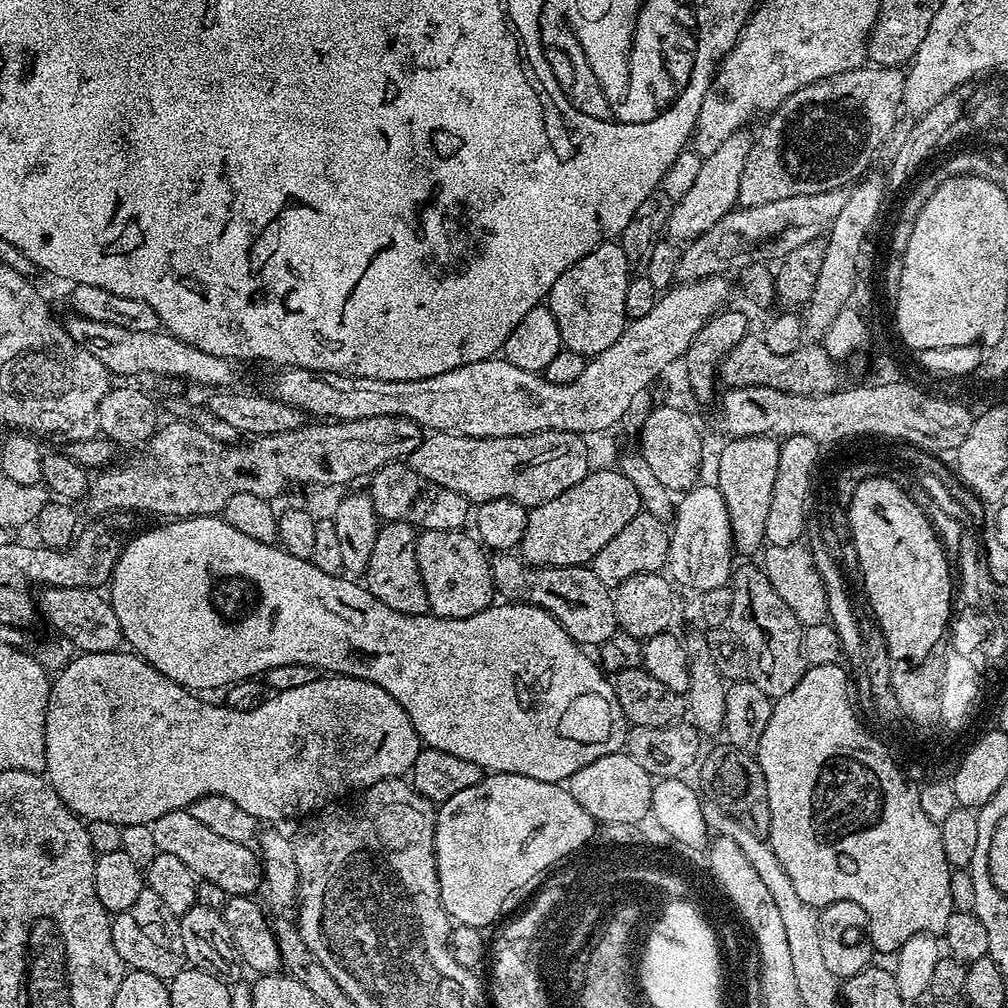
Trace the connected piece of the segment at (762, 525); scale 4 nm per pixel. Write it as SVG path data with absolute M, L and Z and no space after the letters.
M737 436L716 460L714 483L720 489L730 514L732 543L735 551L752 558L765 547L766 517L770 511L770 498L774 498L774 478L778 478L780 444L770 436Z

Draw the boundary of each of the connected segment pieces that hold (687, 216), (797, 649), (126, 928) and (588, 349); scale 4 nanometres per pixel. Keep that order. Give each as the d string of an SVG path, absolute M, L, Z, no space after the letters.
M748 130L732 132L714 154L703 157L701 170L698 171L698 178L694 186L686 191L680 200L672 205L672 213L668 219L667 235L676 242L691 242L696 240L710 226L714 226L727 212L737 207L740 199L740 183L742 182L742 170L746 166L746 158L752 149L753 133Z
M744 562L741 568L739 565L732 573L730 584L737 593L748 592L748 616L753 626L760 628L760 637L752 641L749 639L746 644L754 657L755 671L751 673L750 679L758 686L758 690L773 698L790 694L806 671L802 654L804 630L798 618L794 618L794 610L790 610L790 606L778 598L778 590L770 586L770 578L766 578L763 567L756 565L755 568L752 562Z
M147 890L138 894L138 902L112 916L112 937L118 958L124 960L129 969L154 974L162 981L170 982L186 967L180 921L158 898L158 894Z
M619 243L599 244L586 258L574 262L558 282L548 291L546 306L558 322L561 345L584 357L602 354L614 346L623 334L628 315L626 314L626 286L630 279L630 265Z

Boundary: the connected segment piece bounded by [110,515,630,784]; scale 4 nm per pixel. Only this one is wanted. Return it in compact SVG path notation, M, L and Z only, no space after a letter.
M219 515L186 516L161 524L164 524L161 528L152 528L121 547L120 556L112 571L110 601L114 613L118 616L118 622L121 623L124 644L139 654L147 664L154 666L154 670L166 674L166 678L178 682L183 688L225 688L228 684L235 684L237 680L259 677L271 668L309 664L324 674L353 676L382 686L382 690L386 690L386 694L390 694L390 698L394 698L394 702L398 702L398 706L406 710L410 722L414 722L414 730L427 747L446 750L446 754L466 758L466 762L474 762L480 769L489 773L522 774L526 778L538 778L551 784L567 782L578 770L582 770L582 766L590 766L594 758L614 754L627 745L630 725L623 716L615 696L613 681L593 657L592 661L584 653L587 651L582 645L574 642L574 638L566 634L563 626L538 606L519 602L496 602L478 614L470 614L470 618L457 620L444 620L431 614L398 614L398 610L390 610L390 606L378 602L378 598L374 598L374 594L370 594L363 583L355 584L355 579L325 574L323 570L318 570L318 566L314 566L311 560L294 558L294 554L276 544L263 544L258 542L258 538L249 538L247 534L242 534L242 530L234 530L234 526L227 524Z

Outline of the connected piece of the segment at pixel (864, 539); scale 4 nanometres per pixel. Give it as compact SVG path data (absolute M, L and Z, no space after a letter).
M872 476L866 478L854 491L852 504L849 506L848 526L850 529L850 544L856 547L856 560L860 563L860 572L864 575L864 592L868 595L868 604L871 615L876 617L876 623L879 624L882 634L888 643L888 654L902 653L903 656L911 657L913 654L924 655L928 652L928 648L932 648L932 640L940 640L940 628L944 628L944 612L948 612L948 580L950 579L950 571L947 568L947 562L944 556L940 556L940 548L936 545L941 543L940 540L932 540L932 532L928 532L928 524L924 524L924 519L929 513L919 508L910 500L905 492L903 492L896 482L885 476Z

